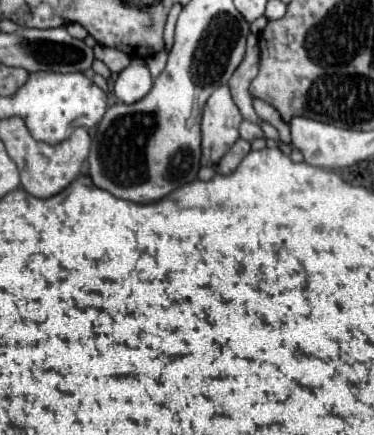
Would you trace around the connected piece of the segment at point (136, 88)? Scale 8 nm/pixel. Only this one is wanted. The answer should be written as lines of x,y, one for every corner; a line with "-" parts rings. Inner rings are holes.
131,59
129,67
119,73
113,93
123,103
135,103
147,95
151,85
153,79
147,69
147,63
143,59

